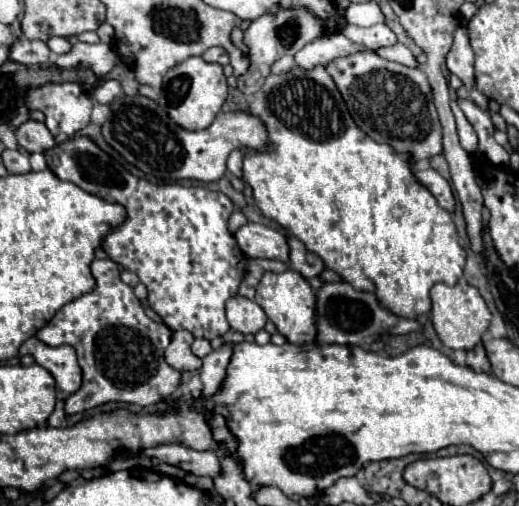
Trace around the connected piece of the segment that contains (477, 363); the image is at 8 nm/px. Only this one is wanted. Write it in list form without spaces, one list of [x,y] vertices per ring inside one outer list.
[[[477,344],[473,350],[467,352],[467,362],[465,362],[469,368],[477,370],[477,372],[485,372],[489,374],[491,372],[491,364],[487,360],[487,354],[483,350],[483,344]]]

